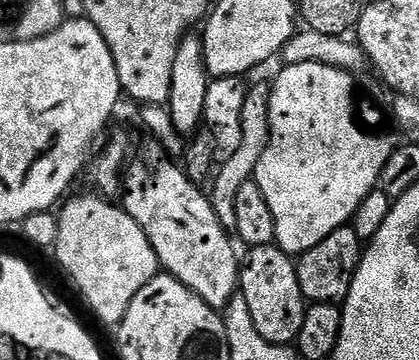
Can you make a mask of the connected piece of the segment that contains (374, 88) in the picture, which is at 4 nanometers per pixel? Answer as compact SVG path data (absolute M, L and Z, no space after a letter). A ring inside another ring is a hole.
M318 62L284 65L271 86L270 143L258 159L254 180L274 219L274 243L289 255L299 255L318 247L326 235L345 228L358 211L362 199L380 184L386 159L402 144L401 130L393 117L389 98L380 94L381 86L375 80L367 81L355 72ZM372 129L384 129L388 137L375 137Z

